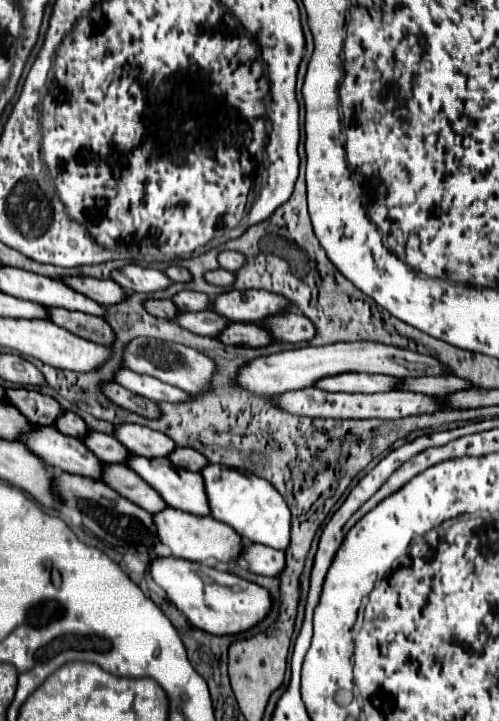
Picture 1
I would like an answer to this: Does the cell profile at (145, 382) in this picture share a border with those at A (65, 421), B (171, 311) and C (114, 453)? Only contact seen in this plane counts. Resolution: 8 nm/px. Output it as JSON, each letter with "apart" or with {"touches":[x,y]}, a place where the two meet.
{"A":"apart","B":"apart","C":"apart"}

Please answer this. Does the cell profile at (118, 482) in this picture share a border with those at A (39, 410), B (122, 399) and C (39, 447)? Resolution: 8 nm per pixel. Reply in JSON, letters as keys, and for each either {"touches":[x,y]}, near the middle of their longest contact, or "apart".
{"A":"apart","B":"apart","C":{"touches":[104,472]}}

